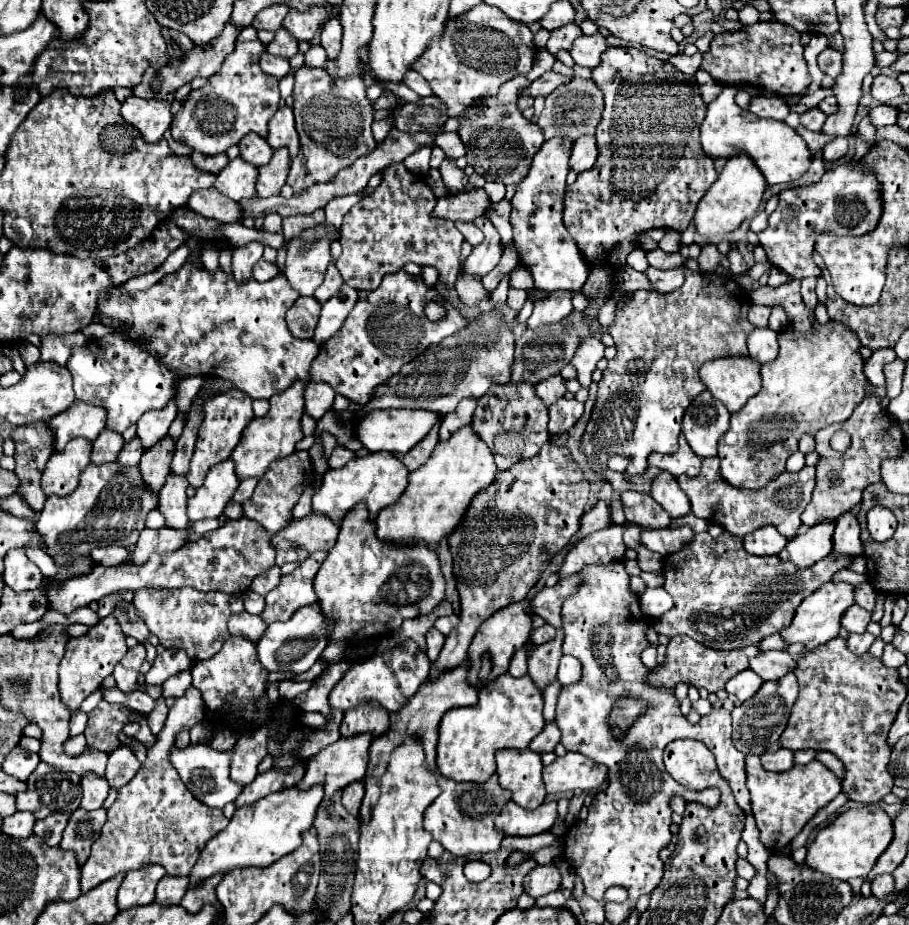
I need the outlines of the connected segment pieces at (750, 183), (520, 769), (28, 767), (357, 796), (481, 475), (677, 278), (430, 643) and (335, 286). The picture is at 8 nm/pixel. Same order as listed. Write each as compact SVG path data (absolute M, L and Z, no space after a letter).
M743 152L741 156L733 156L733 160L727 160L719 178L713 182L709 192L699 202L695 212L695 232L711 238L711 236L723 236L737 230L745 218L755 216L765 190L767 184L761 172L757 172L757 164L753 164L751 158L745 156Z
M497 750L497 774L503 788L511 790L513 802L527 810L535 810L545 800L545 784L541 780L541 754L525 750Z
M21 746L13 748L13 752L9 752L9 756L3 760L3 770L9 774L9 776L15 776L17 780L27 780L31 776L31 772L37 768L39 764L39 756L29 752L29 750L23 750Z
M353 782L349 786L343 788L343 806L353 814L359 816L359 808L361 808L361 800L363 800L363 782Z
M469 424L457 430L449 440L441 440L435 446L429 460L419 470L409 474L409 486L403 496L379 512L375 520L377 536L397 546L409 546L413 538L423 538L427 546L437 552L439 540L453 532L475 492L489 486L495 472L497 466L493 462L493 454L489 452L487 444L473 432L473 426Z
M687 260L685 266L673 268L673 270L647 268L645 274L647 274L647 278L651 280L651 292L657 292L657 294L669 294L669 292L675 292L677 288L681 288L685 268L691 268L691 270L699 272L699 266L697 266L695 260Z
M431 628L431 630L427 632L427 656L429 656L431 662L437 660L443 644L445 644L445 636L443 636L437 628Z
M331 262L329 264L329 268L327 268L327 272L325 272L325 280L323 280L323 284L317 288L317 292L313 294L321 304L325 304L331 296L335 296L337 292L339 292L339 288L343 286L343 280L341 280L341 274L337 272L337 266L335 266L335 262Z

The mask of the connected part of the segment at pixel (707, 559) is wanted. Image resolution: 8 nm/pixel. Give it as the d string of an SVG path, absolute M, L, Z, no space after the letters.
M701 532L683 550L665 558L663 568L667 568L667 578L663 588L673 596L675 606L665 612L665 616L655 620L653 628L669 638L677 634L691 636L699 644L715 650L735 650L759 644L763 638L779 634L781 628L789 626L789 620L793 620L793 612L797 612L797 604L801 604L805 596L811 596L821 584L831 582L833 574L849 568L851 562L853 556L837 556L835 552L831 552L825 560L819 560L809 568L793 568L793 564L783 562L779 556L747 554L743 548L743 540L739 536L731 536L729 532L723 532L719 538L711 538L709 532Z

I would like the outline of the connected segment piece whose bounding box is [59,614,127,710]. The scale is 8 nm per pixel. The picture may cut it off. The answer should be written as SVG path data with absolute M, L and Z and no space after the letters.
M107 616L99 620L85 636L73 638L65 646L65 656L59 664L59 690L61 690L61 700L69 710L77 710L81 702L95 690L101 688L101 682L113 674L115 664L125 656L127 644L125 644L125 634L121 632L115 616Z

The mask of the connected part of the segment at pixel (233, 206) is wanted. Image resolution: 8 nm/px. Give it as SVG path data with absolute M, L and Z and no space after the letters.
M215 188L209 190L197 190L189 202L187 208L191 208L193 212L205 216L205 218L213 218L219 224L235 224L241 222L241 204L229 200L227 196L223 196L221 192L217 192Z

